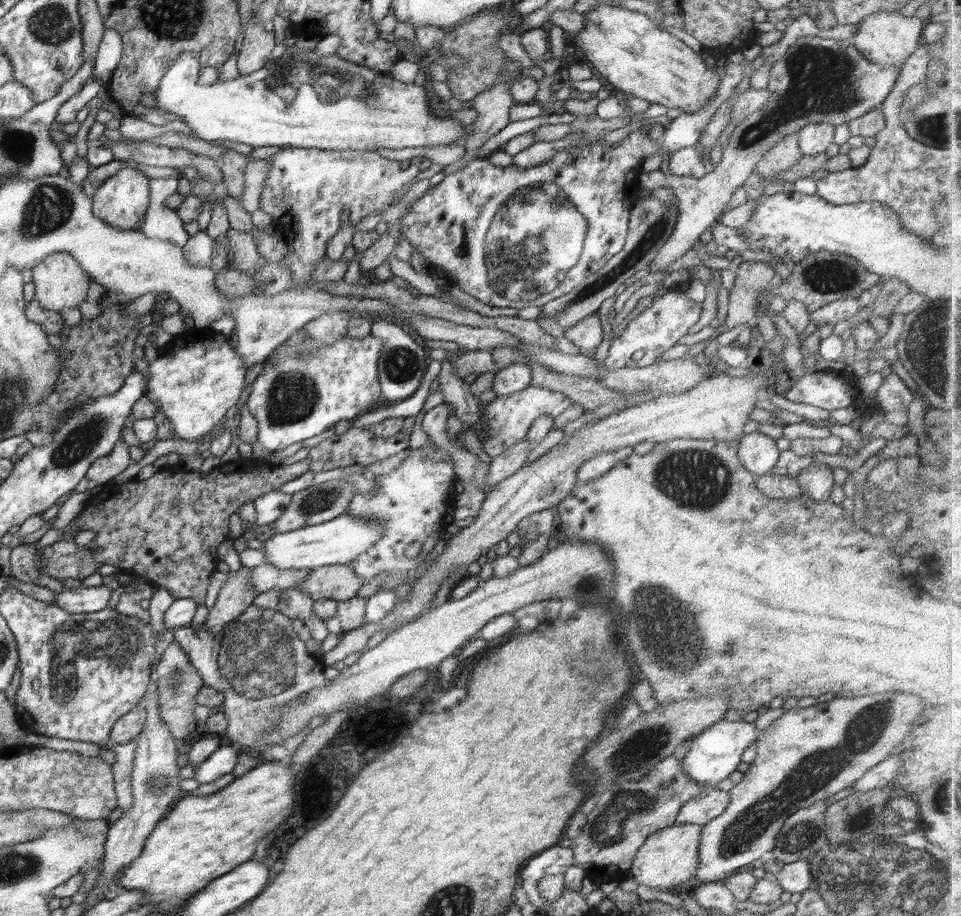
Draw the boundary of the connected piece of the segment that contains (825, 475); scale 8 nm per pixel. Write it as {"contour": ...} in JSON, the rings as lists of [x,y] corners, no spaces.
{"contour":[[[820,462],[808,466],[796,480],[802,491],[816,502],[826,502],[830,499],[832,486],[835,483],[833,470]]]}

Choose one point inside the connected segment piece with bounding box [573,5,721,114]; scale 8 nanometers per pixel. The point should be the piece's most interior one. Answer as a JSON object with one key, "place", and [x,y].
{"place":[635,56]}

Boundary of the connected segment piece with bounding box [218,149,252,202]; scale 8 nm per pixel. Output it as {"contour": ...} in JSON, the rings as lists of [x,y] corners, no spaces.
{"contour":[[[230,149],[224,151],[218,160],[218,166],[223,174],[223,183],[226,185],[227,194],[232,195],[241,202],[244,188],[245,166],[252,160],[250,155],[242,155]]]}

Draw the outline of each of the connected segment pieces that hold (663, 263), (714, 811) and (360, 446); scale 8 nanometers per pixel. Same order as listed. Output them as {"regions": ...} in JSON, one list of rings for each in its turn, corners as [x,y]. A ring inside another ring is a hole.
{"regions":[[[[799,37],[798,40],[786,51],[784,56],[773,63],[768,77],[768,92],[770,99],[764,109],[749,114],[735,128],[732,136],[728,138],[728,145],[722,149],[721,162],[714,170],[706,173],[702,178],[695,176],[674,176],[662,173],[660,169],[651,172],[640,172],[637,176],[637,184],[642,190],[651,191],[654,188],[672,188],[677,198],[677,221],[673,227],[672,236],[660,247],[654,260],[651,262],[651,272],[660,272],[670,266],[672,262],[682,258],[688,250],[692,249],[694,242],[700,239],[702,233],[724,213],[726,204],[730,202],[732,194],[740,188],[746,179],[752,174],[754,166],[762,157],[785,136],[798,132],[803,126],[810,123],[828,123],[838,126],[848,123],[855,118],[874,109],[882,109],[882,104],[887,101],[888,94],[895,89],[895,82],[899,78],[899,70],[902,66],[882,66],[870,62],[856,48],[846,41],[829,40],[824,37]]],[[[704,787],[695,797],[689,798],[678,811],[675,824],[703,826],[718,818],[731,801],[728,791]]],[[[350,427],[344,434],[334,434],[331,438],[320,442],[310,449],[308,460],[310,460],[309,471],[324,472],[336,468],[345,468],[353,465],[370,466],[371,464],[386,460],[402,450],[409,449],[410,436],[413,428],[406,432],[400,432],[389,438],[376,437],[366,427]]]]}

